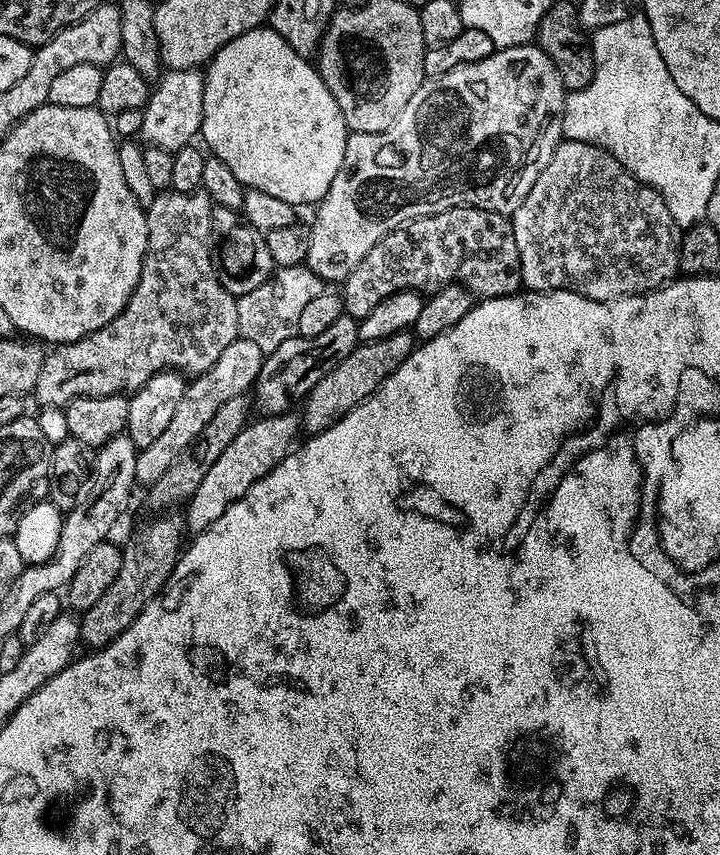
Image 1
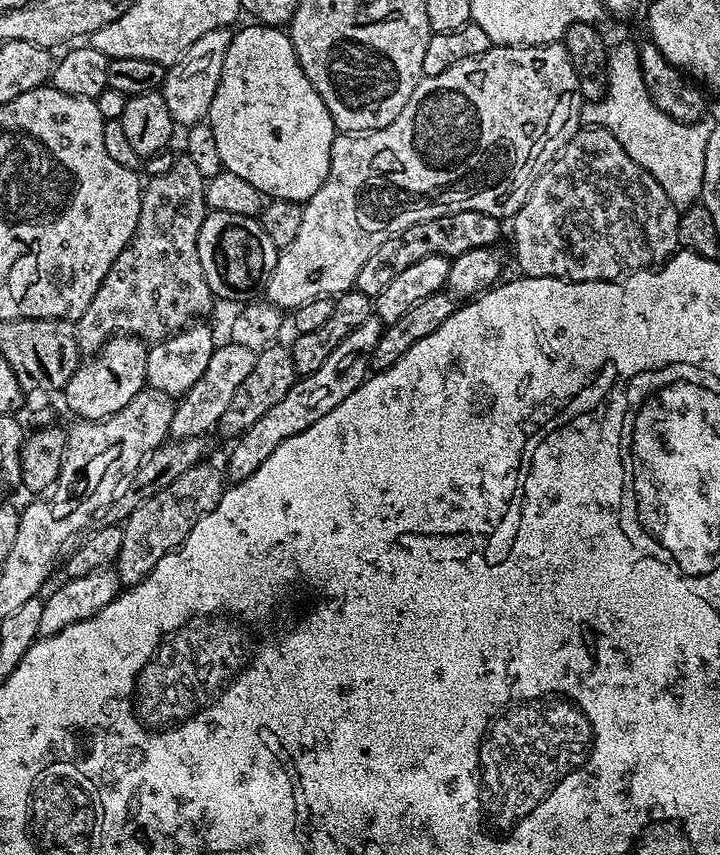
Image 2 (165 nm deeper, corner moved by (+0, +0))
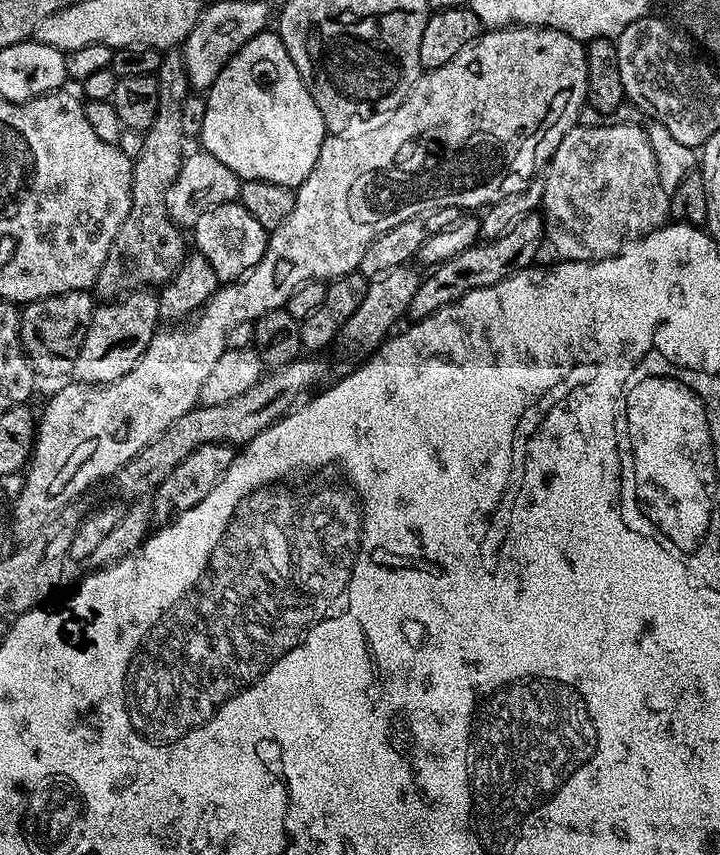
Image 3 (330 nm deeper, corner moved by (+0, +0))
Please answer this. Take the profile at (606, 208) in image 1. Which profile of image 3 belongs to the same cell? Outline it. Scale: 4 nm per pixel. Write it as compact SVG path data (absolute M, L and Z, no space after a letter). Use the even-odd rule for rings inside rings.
M600 122L571 128L558 142L552 159L542 176L544 193L540 199L544 221L544 239L547 247L557 252L561 261L605 260L617 256L633 240L648 236L669 219L670 193L658 178L658 162L650 146L650 138L636 122Z

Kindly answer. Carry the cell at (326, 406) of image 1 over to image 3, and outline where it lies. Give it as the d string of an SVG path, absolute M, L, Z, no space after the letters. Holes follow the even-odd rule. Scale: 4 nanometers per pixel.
M533 214L522 218L522 222L514 226L514 230L505 232L503 236L477 242L471 248L462 250L462 254L450 258L445 264L435 265L429 271L432 273L421 279L418 290L414 290L414 298L410 298L407 319L419 322L430 318L438 310L458 302L458 298L474 290L494 286L516 272L523 272L524 269L533 267L537 263L536 255L540 252L540 244L542 248L544 243L544 221L539 215Z

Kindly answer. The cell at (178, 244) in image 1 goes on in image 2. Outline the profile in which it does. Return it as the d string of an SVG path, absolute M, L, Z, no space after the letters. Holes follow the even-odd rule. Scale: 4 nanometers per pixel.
M184 154L176 158L170 170L153 175L143 185L140 193L138 226L132 235L132 242L118 254L114 266L106 274L94 302L86 306L86 314L75 321L76 337L81 353L95 354L110 337L117 334L139 336L145 342L159 342L175 332L181 332L197 318L204 318L212 308L214 297L206 282L202 262L198 258L198 234L206 215L204 186L206 178L198 174L198 166Z

